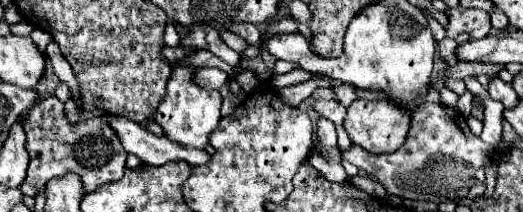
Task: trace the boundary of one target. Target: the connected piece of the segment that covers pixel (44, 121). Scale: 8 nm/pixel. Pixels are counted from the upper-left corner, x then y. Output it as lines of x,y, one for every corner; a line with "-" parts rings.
45,56
45,74
41,78
41,82
35,86
34,90
39,94
40,100
29,110
27,114
27,124
25,124
25,134
27,134
27,152
29,152
29,170
27,170
27,180
21,186
21,192
25,196
35,196
37,190
44,190
49,178
55,176
63,176
65,172
77,172
83,178
83,186
85,192
91,192
99,186
103,186
105,182
113,182
113,180
121,180
123,172
125,172
125,160
127,160
127,152
123,150
123,144
119,144
119,136
115,136
115,130
107,124
107,120
103,118
91,118
91,120
83,120
77,124
71,124
65,114
63,114
63,102
59,102
57,96
53,96
50,91
52,86
56,86
58,77
54,74
50,59

